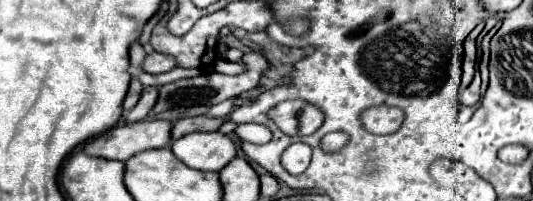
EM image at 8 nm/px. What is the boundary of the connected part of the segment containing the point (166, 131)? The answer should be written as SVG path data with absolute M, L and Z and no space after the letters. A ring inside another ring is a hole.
M144 119L130 125L118 125L86 143L84 151L92 157L128 161L140 151L162 149L172 141L172 123L164 119Z

